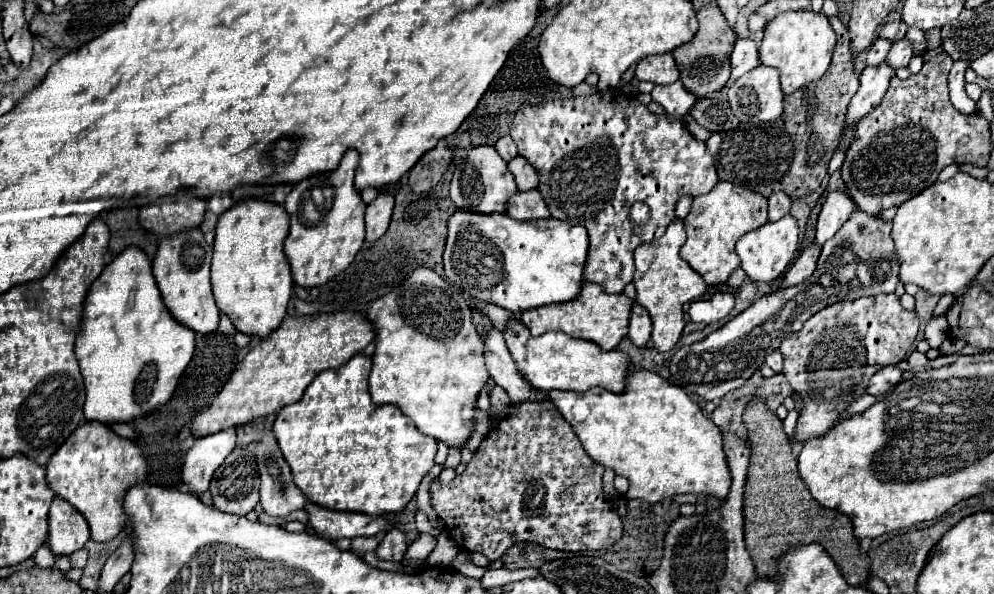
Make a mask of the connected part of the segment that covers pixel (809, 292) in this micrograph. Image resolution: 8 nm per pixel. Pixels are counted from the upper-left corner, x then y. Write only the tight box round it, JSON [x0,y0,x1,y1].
[671,210,899,400]

